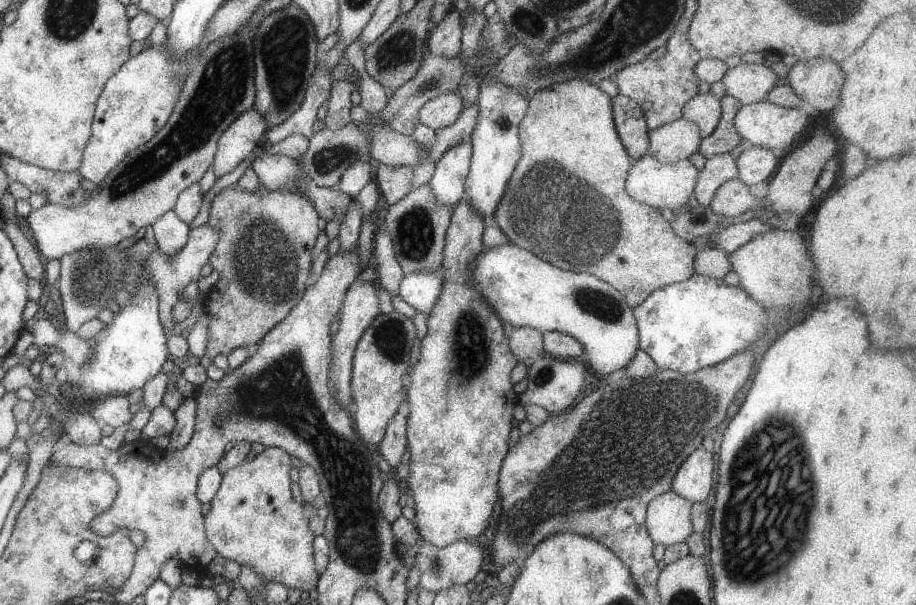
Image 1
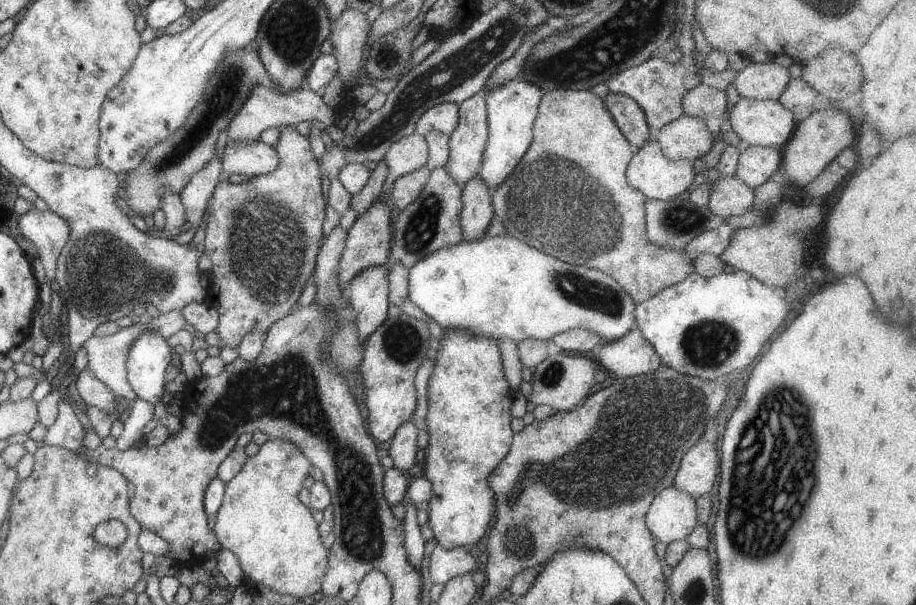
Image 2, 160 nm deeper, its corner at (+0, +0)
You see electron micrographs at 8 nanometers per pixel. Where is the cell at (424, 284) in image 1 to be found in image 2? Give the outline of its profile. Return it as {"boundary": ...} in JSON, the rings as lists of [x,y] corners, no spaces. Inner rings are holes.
{"boundary":[[[507,234],[482,236],[437,249],[408,268],[407,280],[407,299],[426,316],[443,329],[467,331],[476,337],[498,341],[509,339],[516,343],[529,337],[548,341],[566,330],[589,329],[609,342],[635,326],[635,303],[610,276],[586,266],[571,266],[567,262],[549,258],[535,247]]]}

